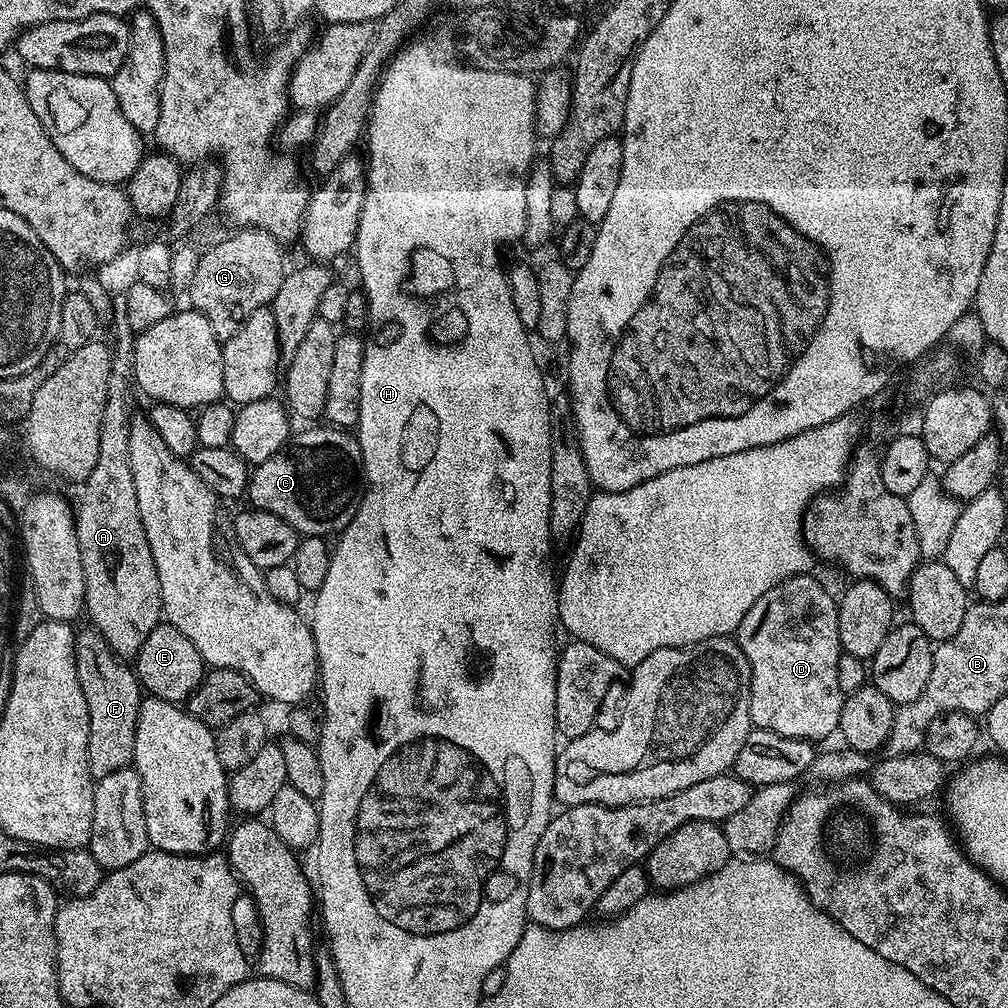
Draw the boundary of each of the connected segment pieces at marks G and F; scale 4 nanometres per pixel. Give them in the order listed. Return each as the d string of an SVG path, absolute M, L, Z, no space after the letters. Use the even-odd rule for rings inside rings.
M244 226L236 230L233 236L218 241L213 248L205 247L203 249L197 269L194 270L190 281L191 307L195 311L201 312L210 322L210 326L214 326L214 334L221 342L230 339L244 325L246 318L250 318L250 314L254 314L254 310L269 307L273 298L278 294L286 275L284 256L280 253L280 248L282 248L281 241L277 240L271 231Z
M93 626L76 632L76 669L82 686L82 694L88 707L88 758L92 762L93 777L99 778L119 768L132 764L134 734L138 726L138 714L142 699L142 685L131 663L125 662L107 644L99 629Z

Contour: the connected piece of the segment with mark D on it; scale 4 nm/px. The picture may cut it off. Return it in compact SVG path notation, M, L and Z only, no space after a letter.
M812 574L792 576L789 580L783 580L778 586L766 590L766 594L762 594L758 598L758 602L754 602L754 606L750 606L746 618L742 618L742 622L734 633L734 639L750 662L750 718L756 728L765 728L767 732L782 734L786 738L798 738L799 740L811 740L813 742L819 742L823 736L828 736L831 732L833 735L839 729L840 711L844 705L846 694L838 686L838 658L842 651L840 635L838 634L838 600L835 595L832 597L812 577Z

